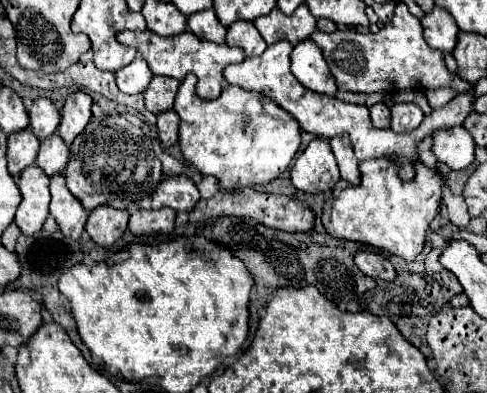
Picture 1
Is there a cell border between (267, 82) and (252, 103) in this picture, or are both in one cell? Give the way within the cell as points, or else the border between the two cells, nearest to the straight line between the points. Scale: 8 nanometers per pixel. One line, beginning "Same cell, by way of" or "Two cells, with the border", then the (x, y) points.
Two cells, with the border (225, 84), (242, 87), (245, 91), (266, 95), (275, 103), (278, 103), (285, 111), (293, 115), (299, 122), (303, 134)

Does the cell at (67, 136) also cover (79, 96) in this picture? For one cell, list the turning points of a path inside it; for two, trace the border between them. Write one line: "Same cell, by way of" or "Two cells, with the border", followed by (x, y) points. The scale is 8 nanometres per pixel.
Same cell, by way of (86, 116)

